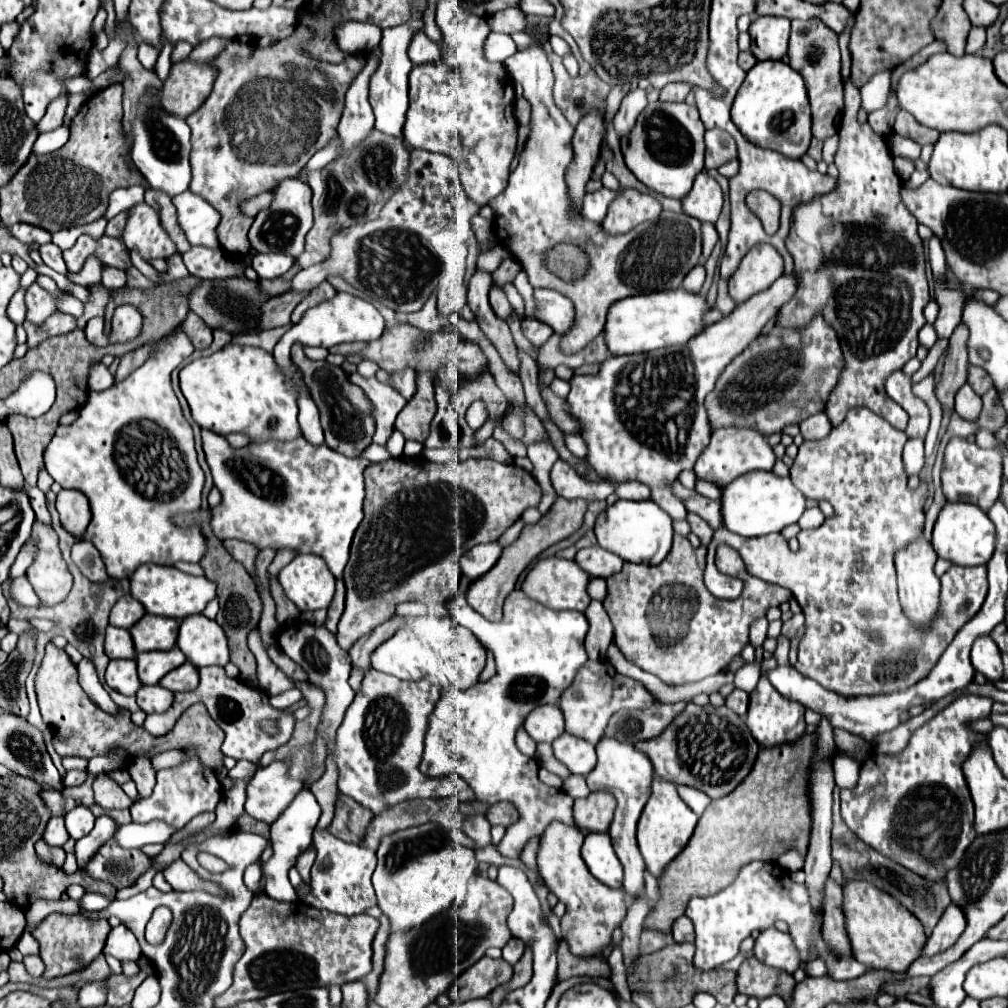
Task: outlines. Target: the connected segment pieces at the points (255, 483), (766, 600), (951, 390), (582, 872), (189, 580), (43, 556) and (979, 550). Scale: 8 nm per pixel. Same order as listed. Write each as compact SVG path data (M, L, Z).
M202 429L202 441L214 485L222 493L222 503L210 509L210 525L220 541L240 539L260 549L288 547L296 553L314 553L326 561L336 579L342 579L352 535L362 521L362 473L370 461L344 457L328 445L316 447L304 437L296 437L296 441L250 441L246 447L234 449L222 435Z
M676 535L672 551L660 565L648 567L648 565L624 563L624 569L620 573L606 579L608 595L604 599L604 609L614 625L616 647L624 653L624 657L630 663L660 677L668 685L694 683L724 671L730 665L730 661L736 655L740 655L742 647L748 643L748 625L756 617L762 617L770 605L780 605L782 601L792 599L792 593L788 589L770 585L752 575L746 575L744 591L738 599L718 599L706 589L702 581L704 565L706 565L706 547L696 549L690 545L686 537Z
M960 323L950 337L950 345L944 355L944 365L938 375L936 387L934 387L936 399L940 401L942 409L950 411L950 413L954 411L954 395L968 379L970 361L968 361L966 343L968 343L968 327L964 323Z
M552 821L540 837L538 847L538 873L546 887L566 905L566 915L562 917L562 939L568 941L574 955L598 955L612 941L614 927L626 917L626 895L622 889L612 889L596 881L588 873L584 859L580 857L580 847L584 833L574 825L564 825Z
M146 563L134 571L130 579L130 593L134 599L144 603L144 609L152 615L184 619L188 615L198 615L204 611L204 607L216 597L216 585L212 585L212 581L208 581L206 577L188 575L176 567Z
M34 523L32 537L38 539L38 557L26 571L28 581L32 583L36 595L48 605L56 605L64 601L64 597L72 589L72 575L62 559L56 531L48 525Z
M946 503L936 519L934 535L932 535L932 547L938 553L938 557L948 559L956 565L986 565L994 553L996 545L996 527L992 525L986 511L982 511L978 505L972 503Z

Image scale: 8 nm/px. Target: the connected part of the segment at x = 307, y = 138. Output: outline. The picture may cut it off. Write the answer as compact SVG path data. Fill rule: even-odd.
M298 25L290 37L268 47L244 43L238 39L228 41L224 53L220 53L212 61L218 71L212 95L202 103L198 111L194 111L186 119L192 129L190 191L204 197L222 215L222 221L218 225L218 241L230 253L246 255L248 251L252 251L252 247L248 245L248 229L254 219L244 215L242 203L264 191L274 191L276 185L288 177L298 177L308 159L316 151L324 149L324 145L328 145L334 137L338 137L336 129L344 111L344 95L348 91L348 85L364 67L364 57L346 55L342 63L326 63L314 59L302 49L304 43L312 41L314 35L316 33L306 25Z

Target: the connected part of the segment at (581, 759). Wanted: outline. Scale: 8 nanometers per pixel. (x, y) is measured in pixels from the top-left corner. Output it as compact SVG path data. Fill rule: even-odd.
M564 733L562 737L558 737L554 743L554 755L558 761L562 761L572 773L578 775L588 775L594 765L596 765L596 753L594 753L594 745L590 745L588 741L582 741L570 733Z

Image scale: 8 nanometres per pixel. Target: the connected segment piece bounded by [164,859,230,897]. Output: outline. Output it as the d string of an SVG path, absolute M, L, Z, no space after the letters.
M176 859L172 865L164 869L166 881L172 885L174 891L206 891L210 895L220 895L220 897L230 897L224 887L200 879L198 873L194 873L182 859Z

